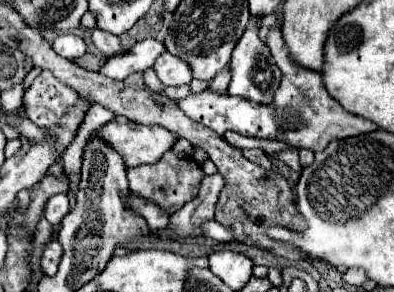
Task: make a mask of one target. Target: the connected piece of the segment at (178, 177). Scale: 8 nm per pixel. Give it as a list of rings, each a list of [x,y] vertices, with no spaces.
[[[166,152],[156,164],[144,164],[136,168],[128,168],[128,182],[130,190],[136,192],[142,198],[148,198],[156,204],[160,204],[166,212],[180,210],[188,200],[192,200],[198,192],[198,184],[204,176],[200,164],[196,164],[190,158],[178,158],[174,152]]]

